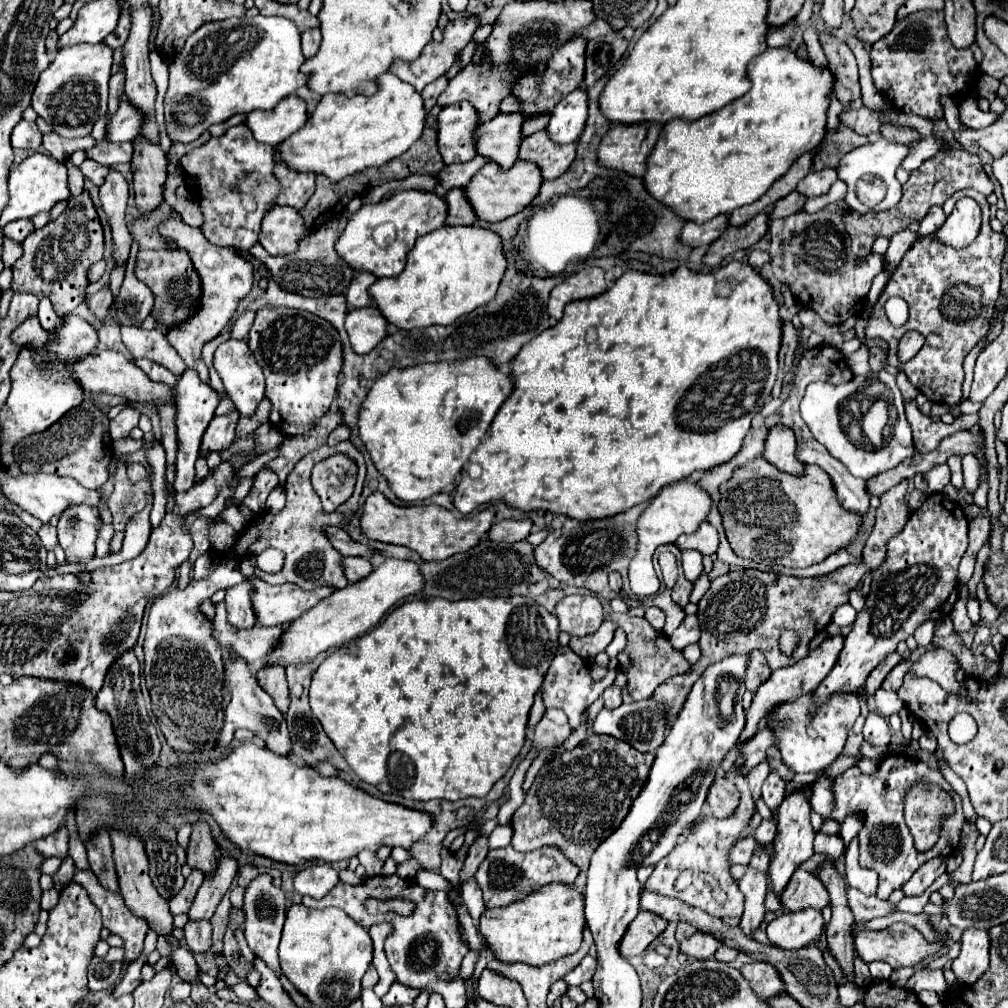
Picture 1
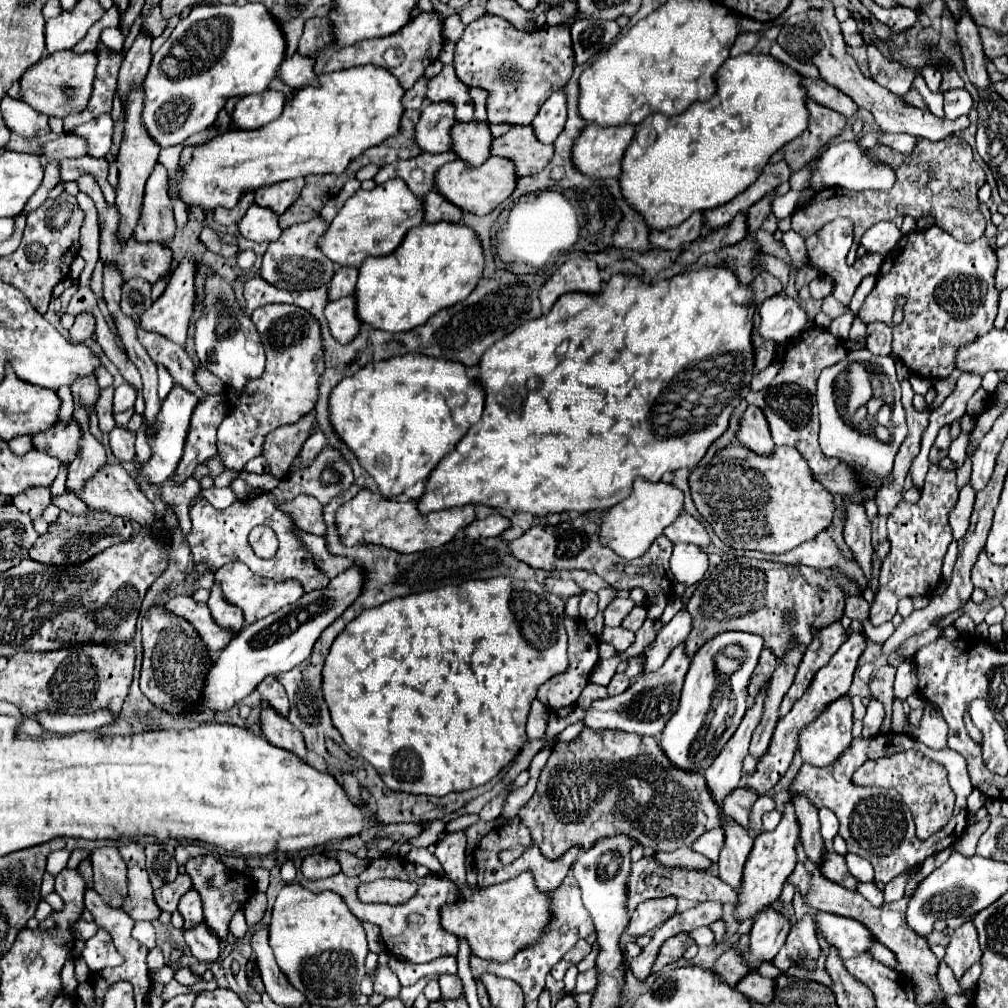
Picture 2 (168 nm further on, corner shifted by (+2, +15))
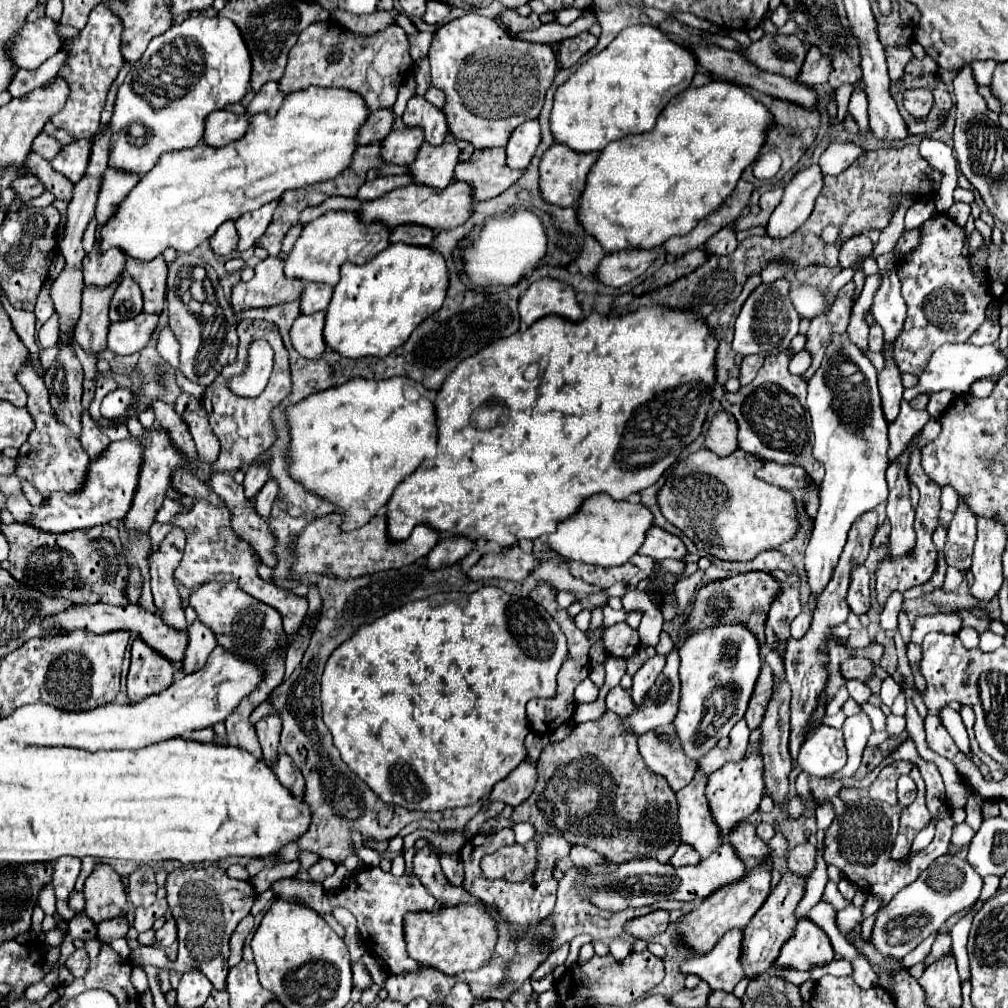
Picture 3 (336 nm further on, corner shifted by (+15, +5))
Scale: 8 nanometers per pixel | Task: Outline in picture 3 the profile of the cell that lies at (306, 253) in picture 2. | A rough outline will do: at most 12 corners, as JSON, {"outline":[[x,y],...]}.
{"outline":[[267,257],[231,291],[233,313],[297,301],[303,283]]}

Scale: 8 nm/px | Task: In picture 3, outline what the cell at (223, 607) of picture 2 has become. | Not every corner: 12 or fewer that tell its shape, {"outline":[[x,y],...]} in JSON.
{"outline":[[197,619],[189,629],[189,643],[181,671],[203,669],[217,641],[213,631]]}

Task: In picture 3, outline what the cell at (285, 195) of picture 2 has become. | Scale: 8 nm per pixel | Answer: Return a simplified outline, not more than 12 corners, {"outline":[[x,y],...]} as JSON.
{"outline":[[277,203],[237,219],[239,243],[247,251],[265,233]]}

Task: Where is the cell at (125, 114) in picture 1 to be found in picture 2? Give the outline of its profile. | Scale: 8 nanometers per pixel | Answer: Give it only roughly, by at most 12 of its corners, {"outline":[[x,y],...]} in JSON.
{"outline":[[110,113],[78,125],[90,155],[106,157],[112,147]]}

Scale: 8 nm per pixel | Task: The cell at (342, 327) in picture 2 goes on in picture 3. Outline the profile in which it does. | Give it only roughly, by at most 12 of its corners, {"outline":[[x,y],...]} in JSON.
{"outline":[[325,313],[299,315],[291,325],[293,349],[305,359],[325,351]]}

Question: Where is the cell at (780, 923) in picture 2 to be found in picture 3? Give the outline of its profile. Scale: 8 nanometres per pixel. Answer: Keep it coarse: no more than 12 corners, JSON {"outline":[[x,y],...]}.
{"outline":[[741,929],[729,931],[703,957],[679,971],[731,993],[745,977]]}

